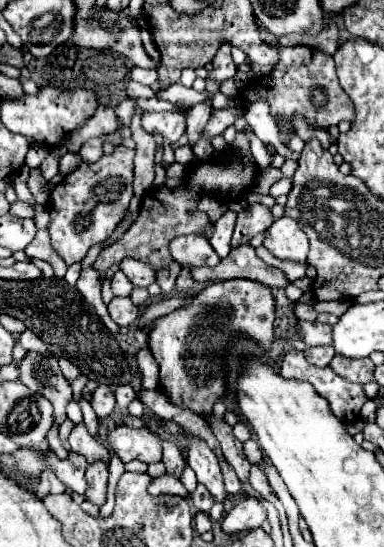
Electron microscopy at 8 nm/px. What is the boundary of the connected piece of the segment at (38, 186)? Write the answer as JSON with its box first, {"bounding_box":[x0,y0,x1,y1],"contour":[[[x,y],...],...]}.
{"bounding_box":[27,169,49,205],"contour":[[[31,169],[31,175],[29,175],[29,183],[27,185],[29,185],[29,191],[31,191],[35,203],[39,203],[39,205],[47,203],[47,189],[49,189],[49,185],[39,177],[39,171],[37,169]]]}

